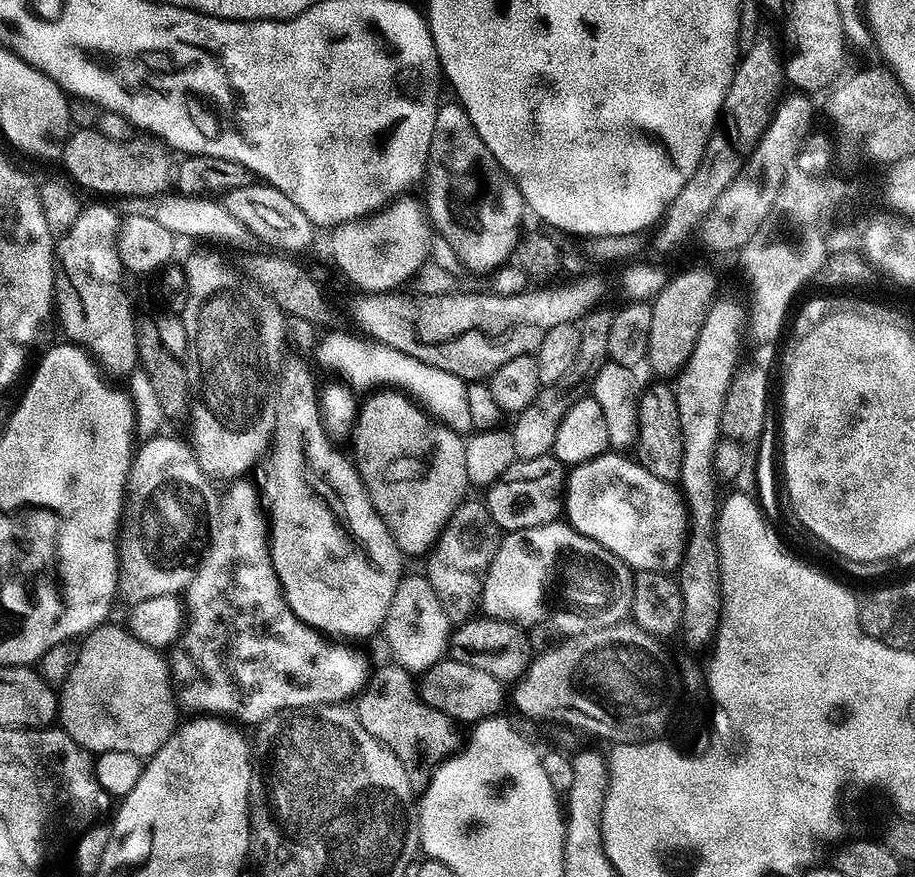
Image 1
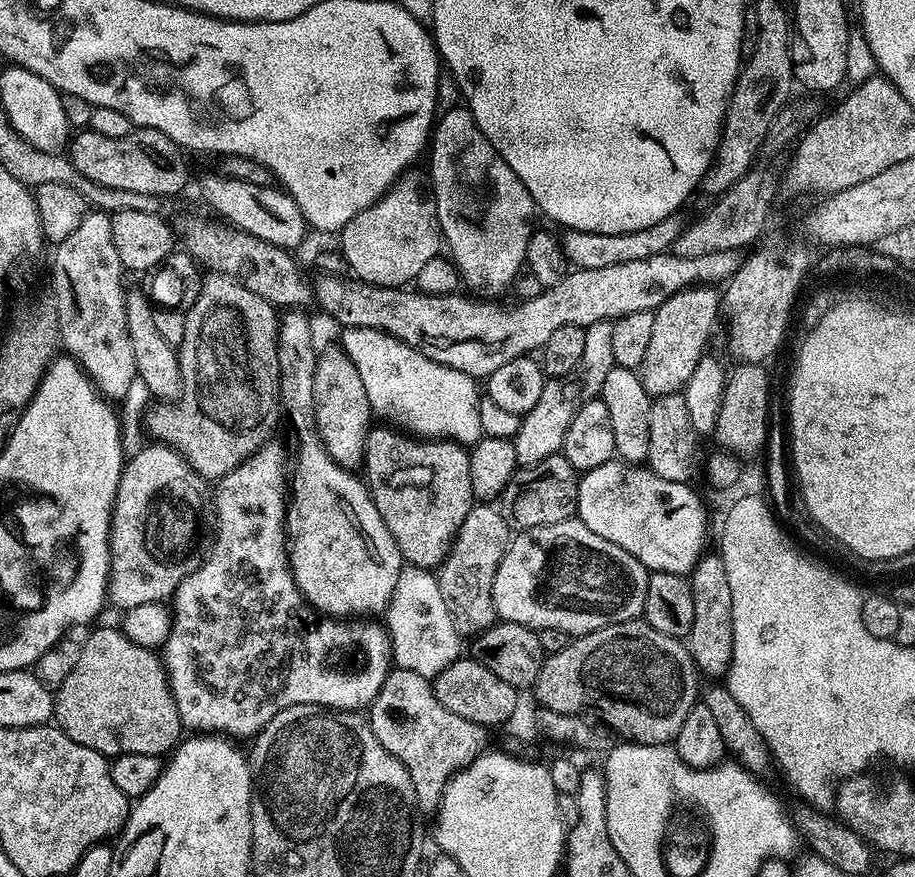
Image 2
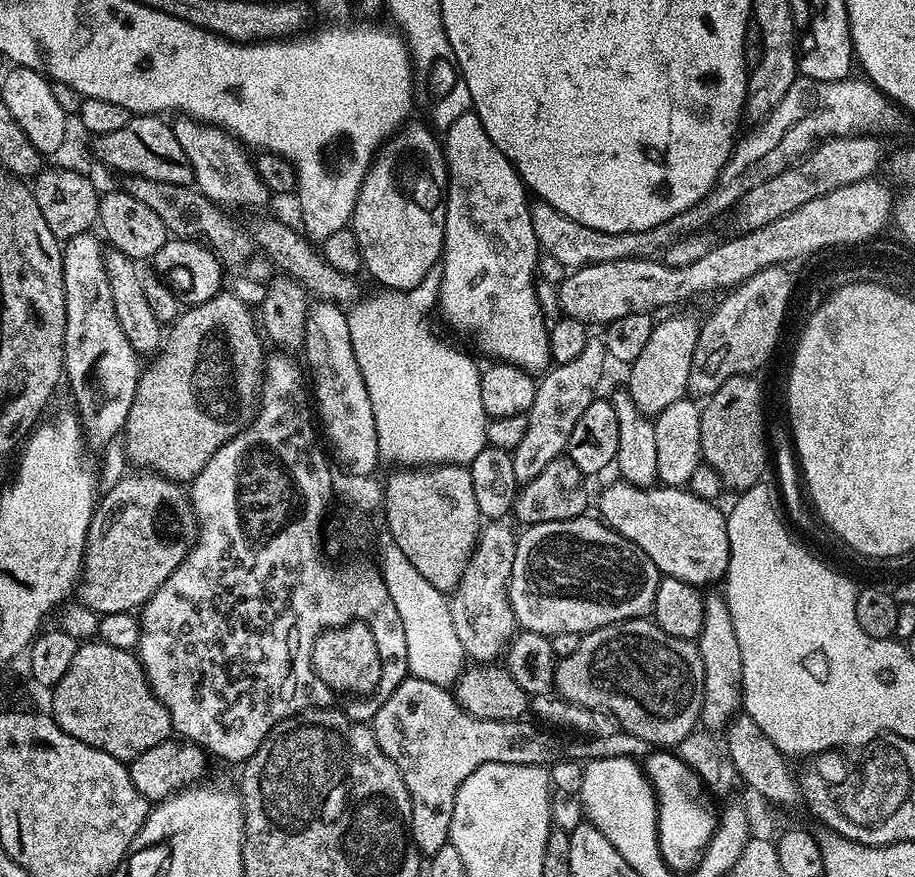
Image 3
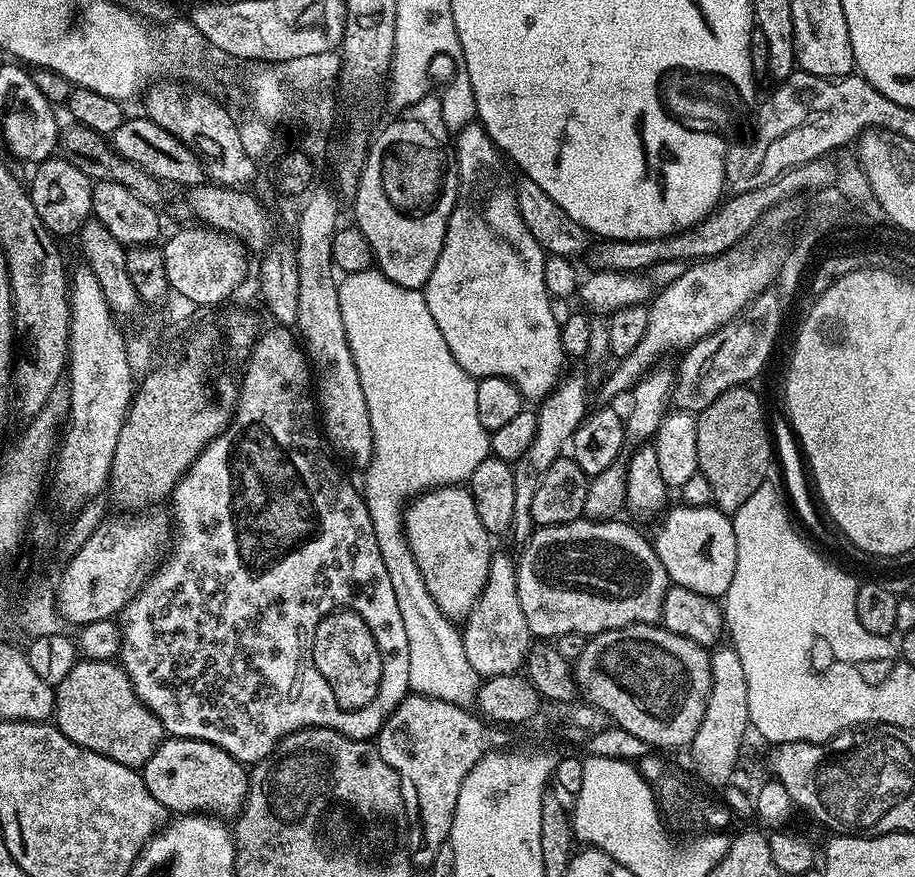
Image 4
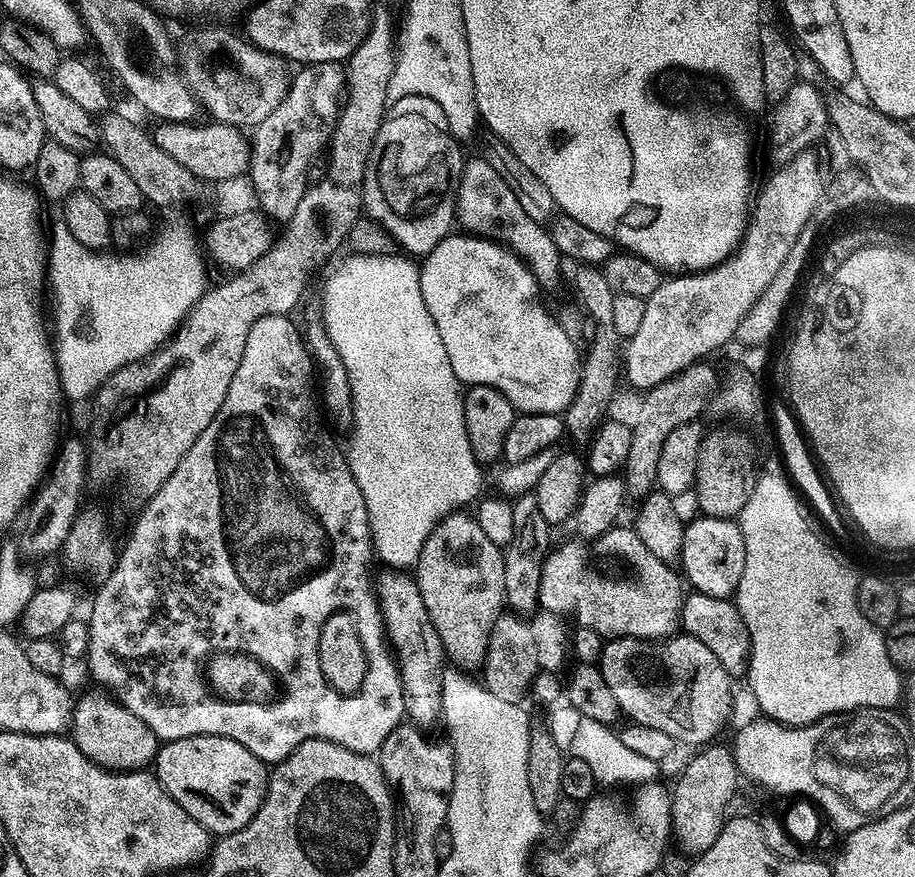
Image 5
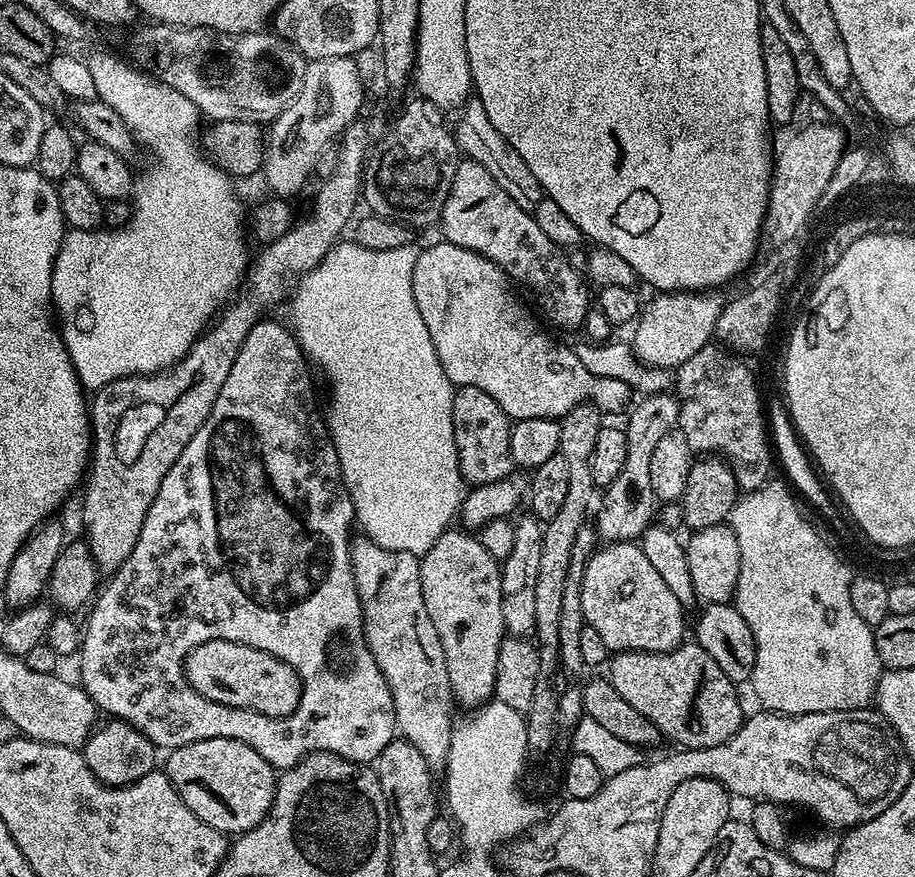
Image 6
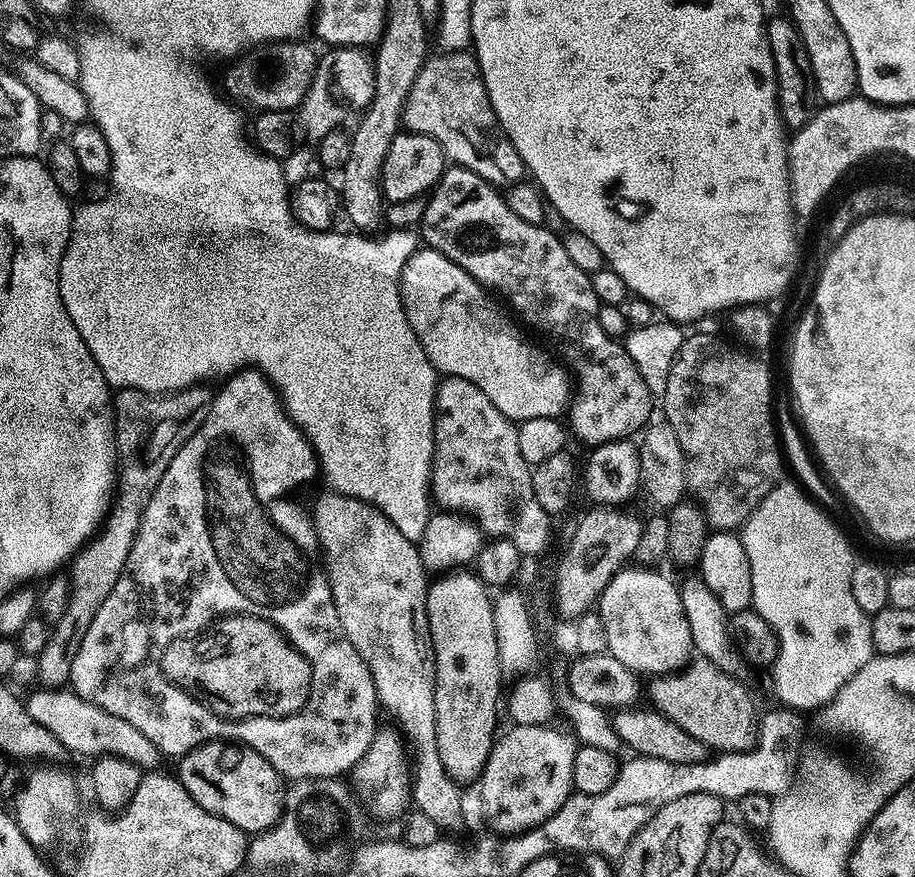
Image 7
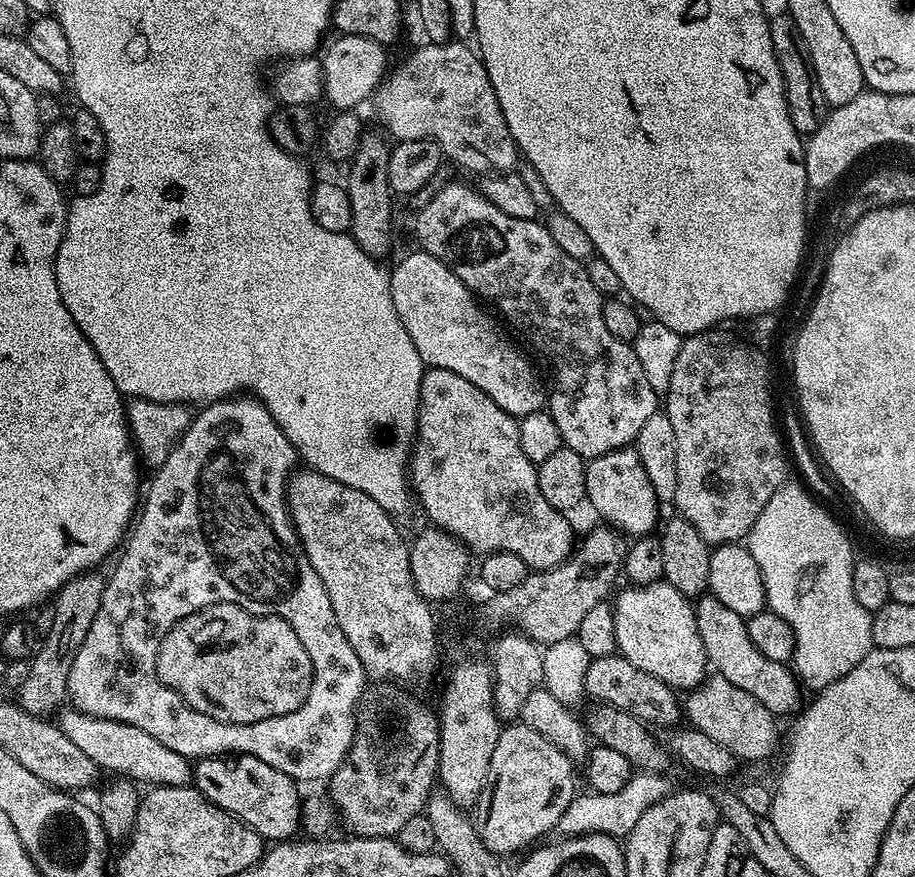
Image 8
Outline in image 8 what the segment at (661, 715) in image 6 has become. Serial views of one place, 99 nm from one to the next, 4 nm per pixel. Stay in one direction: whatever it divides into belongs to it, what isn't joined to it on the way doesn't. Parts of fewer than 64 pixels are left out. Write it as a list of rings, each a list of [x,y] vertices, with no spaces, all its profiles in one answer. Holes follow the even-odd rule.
[[[712,674],[685,696],[682,712],[685,717],[688,715],[687,723],[709,738],[714,738],[719,745],[726,746],[737,761],[764,760],[775,750],[777,717],[766,710],[754,694],[746,694],[746,690],[734,686],[734,682],[726,682],[726,678]]]

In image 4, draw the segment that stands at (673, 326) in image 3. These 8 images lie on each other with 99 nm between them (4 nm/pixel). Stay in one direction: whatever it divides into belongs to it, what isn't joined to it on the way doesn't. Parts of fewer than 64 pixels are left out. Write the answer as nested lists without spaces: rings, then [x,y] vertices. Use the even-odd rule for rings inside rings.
[[[652,370],[644,379],[632,387],[630,399],[632,405],[624,416],[624,446],[614,462],[602,470],[602,474],[591,477],[586,490],[586,506],[584,516],[590,520],[615,520],[625,511],[628,499],[626,498],[626,470],[632,458],[633,450],[645,447],[646,442],[651,441],[656,435],[658,426],[664,421],[666,411],[669,409],[669,400],[672,395],[674,383],[673,373]]]

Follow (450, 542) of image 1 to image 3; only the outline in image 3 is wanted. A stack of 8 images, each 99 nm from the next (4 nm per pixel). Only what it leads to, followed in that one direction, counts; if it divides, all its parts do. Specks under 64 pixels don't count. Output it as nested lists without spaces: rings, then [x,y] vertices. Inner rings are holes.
[[[491,521],[481,529],[459,586],[449,597],[454,634],[458,634],[458,642],[462,642],[465,657],[472,662],[495,661],[518,631],[508,594],[508,579],[513,570],[518,538],[515,531],[512,532],[506,525],[503,521]]]

